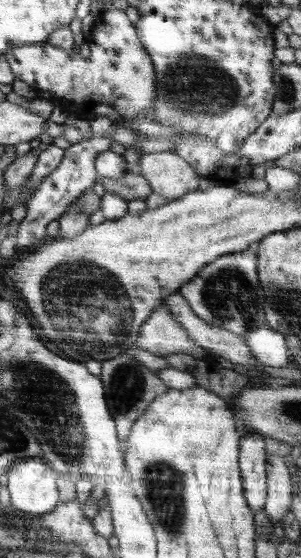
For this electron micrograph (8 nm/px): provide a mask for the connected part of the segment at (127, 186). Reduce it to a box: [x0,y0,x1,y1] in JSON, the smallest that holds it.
[96,170,153,202]

